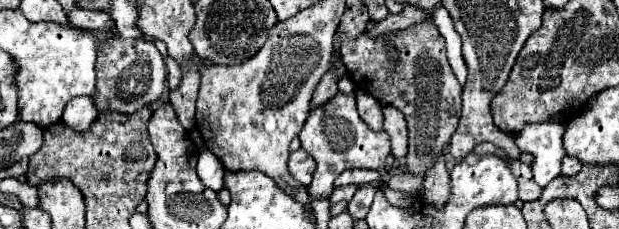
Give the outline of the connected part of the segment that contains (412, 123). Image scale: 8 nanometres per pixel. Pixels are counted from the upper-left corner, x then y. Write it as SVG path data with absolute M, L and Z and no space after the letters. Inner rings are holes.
M417 23L393 37L379 37L373 41L367 33L355 41L343 39L341 59L347 67L351 81L373 95L381 105L393 105L405 115L409 129L409 151L405 157L405 171L421 175L435 165L443 149L449 145L451 135L459 125L461 93L463 87L453 77L453 71L445 57L445 41L433 23Z

